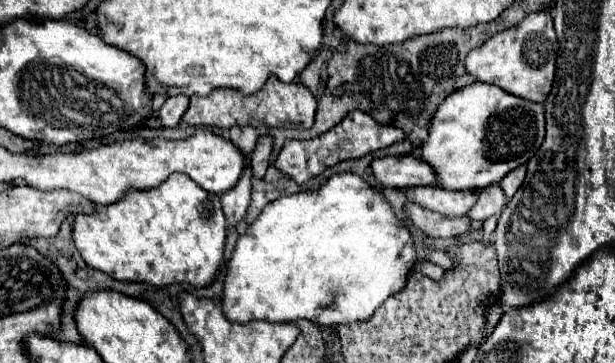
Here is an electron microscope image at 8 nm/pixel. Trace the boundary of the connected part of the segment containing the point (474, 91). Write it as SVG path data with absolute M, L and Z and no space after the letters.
M474 82L470 86L466 86L464 90L458 90L456 94L450 94L436 110L434 118L432 118L432 124L430 124L430 132L428 132L428 138L424 140L422 148L420 148L420 158L424 162L428 162L428 166L432 166L434 174L436 174L436 184L444 190L482 190L484 186L492 186L492 184L498 184L508 172L516 170L518 166L524 166L534 154L536 150L540 148L544 140L544 106L542 104L536 104L536 102L528 102L528 100L522 100L522 98L516 98L512 94L506 94L502 88L498 86L492 86L492 84L484 84L484 82Z

